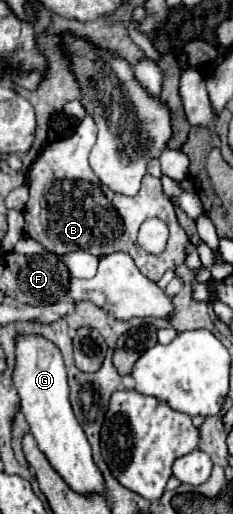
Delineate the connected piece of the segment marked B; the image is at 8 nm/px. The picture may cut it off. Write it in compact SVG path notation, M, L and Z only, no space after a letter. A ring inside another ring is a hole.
M88 115L82 119L78 131L72 137L56 141L40 153L28 173L30 199L24 207L24 233L36 239L50 253L86 251L96 257L106 257L116 251L124 251L134 259L136 267L156 283L168 269L176 269L186 261L186 245L190 239L180 227L174 207L162 193L160 179L146 175L138 195L134 197L114 193L98 181L88 165L88 155L96 143L96 133L98 127ZM150 217L158 217L168 225L170 255L150 255L136 243L138 227Z

